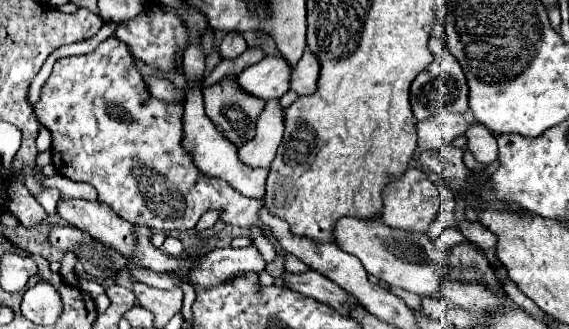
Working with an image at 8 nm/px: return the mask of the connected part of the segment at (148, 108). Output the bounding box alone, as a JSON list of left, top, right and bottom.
[34,37,308,273]

